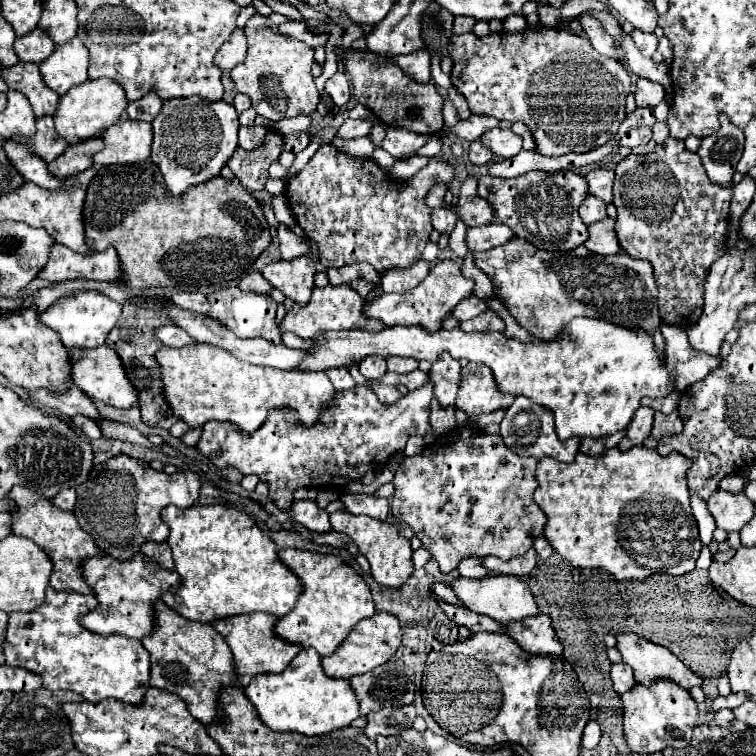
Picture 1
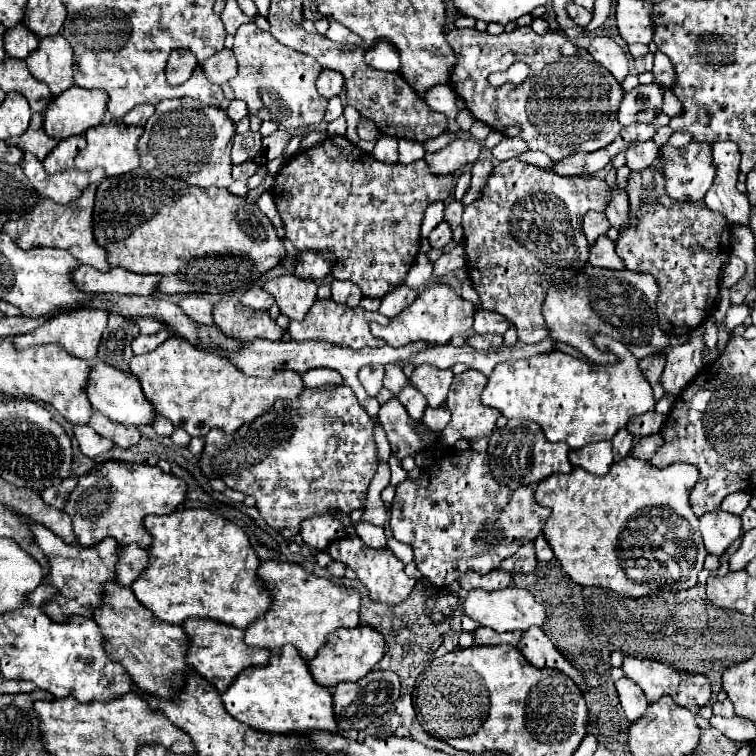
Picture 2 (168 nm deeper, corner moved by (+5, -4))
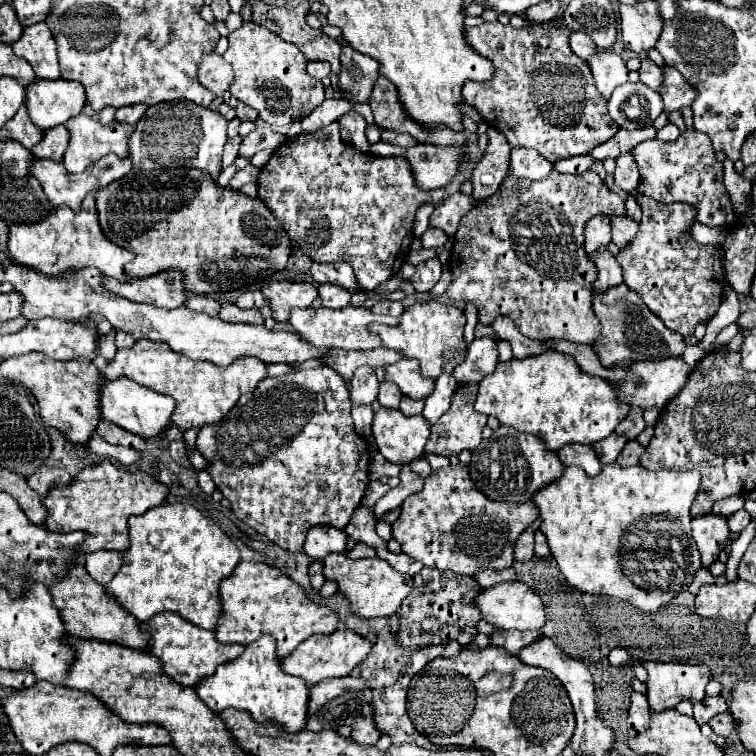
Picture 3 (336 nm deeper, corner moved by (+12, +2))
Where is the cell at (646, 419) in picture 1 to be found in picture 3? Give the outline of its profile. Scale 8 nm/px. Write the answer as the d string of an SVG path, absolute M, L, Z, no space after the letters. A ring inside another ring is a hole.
M612 433L612 435L608 435L608 439L602 439L600 443L594 443L592 447L594 447L594 451L598 453L598 459L600 459L604 465L608 465L608 463L614 463L614 461L616 461L616 457L618 457L618 453L622 451L622 447L626 445L626 441L628 441L626 437Z

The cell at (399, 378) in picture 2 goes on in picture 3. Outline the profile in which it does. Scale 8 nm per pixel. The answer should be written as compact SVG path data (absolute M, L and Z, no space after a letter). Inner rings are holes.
M382 381L380 383L380 393L378 393L378 401L382 407L388 407L388 409L398 409L398 403L400 403L400 389L396 387L396 383L388 383L388 381Z

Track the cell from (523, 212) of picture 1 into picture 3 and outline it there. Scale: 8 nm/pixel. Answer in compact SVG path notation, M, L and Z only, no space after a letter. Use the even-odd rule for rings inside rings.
M552 171L540 181L506 175L500 193L474 205L460 221L450 255L454 281L446 289L448 297L452 301L472 301L478 307L482 325L490 325L496 315L510 315L520 333L528 339L568 339L590 345L600 335L600 323L592 311L596 267L584 251L582 231L584 223L598 213L624 215L624 199L610 191L594 171L584 171L580 175L562 175Z

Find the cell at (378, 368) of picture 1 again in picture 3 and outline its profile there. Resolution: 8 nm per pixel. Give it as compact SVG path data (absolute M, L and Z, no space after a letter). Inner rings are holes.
M358 367L352 377L350 401L352 405L370 405L378 395L378 377L372 367Z

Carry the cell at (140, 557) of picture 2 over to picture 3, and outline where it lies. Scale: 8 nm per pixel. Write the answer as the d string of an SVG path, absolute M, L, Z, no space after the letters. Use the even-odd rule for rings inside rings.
M94 551L94 553L88 553L86 555L86 561L84 561L84 567L86 571L90 571L90 577L102 585L106 585L114 575L116 571L122 567L122 561L124 559L124 553L120 551Z

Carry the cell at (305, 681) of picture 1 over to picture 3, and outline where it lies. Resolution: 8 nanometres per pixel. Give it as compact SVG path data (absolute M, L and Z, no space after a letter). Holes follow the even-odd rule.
M268 635L248 645L240 657L220 665L212 677L206 677L196 685L198 697L208 703L212 711L224 711L228 707L250 711L258 723L274 721L292 733L302 731L304 719L308 719L308 691L310 689L302 679L282 671L280 657L276 655L276 639Z

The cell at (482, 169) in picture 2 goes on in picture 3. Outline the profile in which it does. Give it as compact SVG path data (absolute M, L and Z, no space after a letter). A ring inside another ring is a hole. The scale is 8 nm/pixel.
M496 129L486 131L490 143L482 155L482 159L472 169L472 197L476 201L482 201L490 195L494 195L508 171L510 165L510 147L504 135Z

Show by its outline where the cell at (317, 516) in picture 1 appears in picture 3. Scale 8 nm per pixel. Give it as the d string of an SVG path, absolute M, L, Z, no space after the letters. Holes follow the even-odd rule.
M312 527L306 535L304 551L312 559L324 559L328 553L346 551L346 533L338 527Z

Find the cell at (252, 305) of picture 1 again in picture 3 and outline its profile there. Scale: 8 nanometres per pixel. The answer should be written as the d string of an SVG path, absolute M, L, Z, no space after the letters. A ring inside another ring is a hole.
M222 303L218 317L222 321L230 321L230 323L250 323L250 325L264 325L264 317L260 315L260 311L254 309L240 309L236 303Z

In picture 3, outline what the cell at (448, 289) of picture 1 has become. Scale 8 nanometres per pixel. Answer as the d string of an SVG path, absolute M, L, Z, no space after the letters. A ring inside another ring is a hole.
M428 299L428 301L418 301L412 307L408 307L400 315L398 325L390 327L390 325L372 323L370 331L380 335L384 347L396 349L408 359L418 359L424 377L438 379L442 373L452 373L452 369L466 355L464 325L466 325L466 317L458 305L446 305L436 299Z

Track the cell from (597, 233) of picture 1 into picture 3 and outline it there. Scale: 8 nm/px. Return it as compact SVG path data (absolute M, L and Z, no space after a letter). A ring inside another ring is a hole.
M600 247L600 251L596 251L596 255L592 255L592 263L598 269L598 279L594 281L596 291L606 291L606 289L622 283L622 267L616 263L616 259L608 251L608 247Z

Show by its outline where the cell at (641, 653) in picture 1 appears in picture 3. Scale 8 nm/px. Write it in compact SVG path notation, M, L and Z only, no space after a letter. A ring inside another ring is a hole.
M642 661L648 671L646 697L654 711L676 707L688 699L692 703L704 697L704 687L710 681L708 665L684 665L684 663L660 663Z

